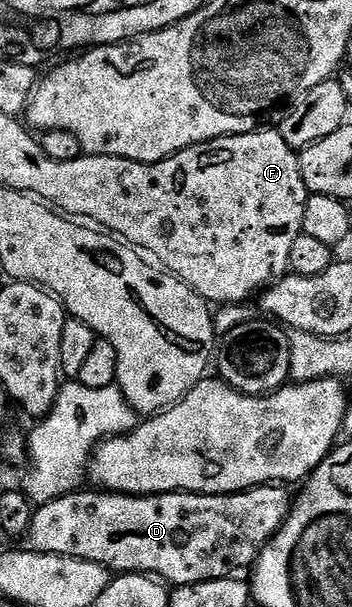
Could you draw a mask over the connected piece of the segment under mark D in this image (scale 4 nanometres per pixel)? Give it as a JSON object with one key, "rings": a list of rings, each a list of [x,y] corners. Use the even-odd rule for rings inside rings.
{"rings":[[[274,484],[260,485],[257,489],[249,489],[241,493],[150,493],[144,497],[134,497],[128,493],[112,493],[110,491],[94,491],[95,493],[83,493],[76,491],[67,493],[64,497],[55,497],[51,501],[44,501],[31,514],[31,525],[27,529],[25,542],[28,550],[37,553],[56,553],[66,557],[76,557],[85,559],[93,563],[101,563],[105,568],[115,575],[125,573],[142,573],[144,575],[154,575],[162,579],[168,586],[178,587],[181,585],[196,585],[202,581],[216,581],[222,577],[230,577],[238,574],[238,569],[250,570],[256,559],[272,539],[277,535],[277,531],[287,521],[291,514],[293,504],[292,494],[287,494],[283,487],[276,487]]]}

